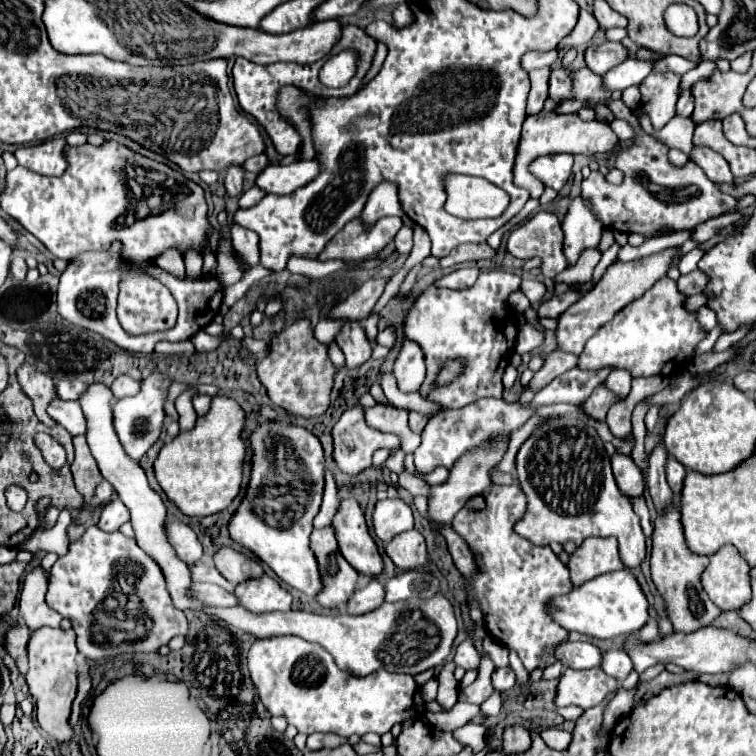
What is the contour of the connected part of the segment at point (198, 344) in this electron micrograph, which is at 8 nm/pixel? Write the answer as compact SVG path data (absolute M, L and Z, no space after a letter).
M200 329L193 337L191 341L198 352L211 352L217 350L213 348L213 336L208 335L203 329Z

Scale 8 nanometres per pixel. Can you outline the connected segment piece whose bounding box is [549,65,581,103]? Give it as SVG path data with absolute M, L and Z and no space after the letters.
M573 65L573 67L567 67L567 69L563 69L563 67L551 69L551 75L549 75L549 97L555 103L561 103L565 99L573 99L569 71L577 69L577 67L581 67L581 65Z

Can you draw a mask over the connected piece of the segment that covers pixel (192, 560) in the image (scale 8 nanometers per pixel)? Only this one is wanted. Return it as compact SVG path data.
M169 521L167 523L167 535L169 535L169 541L175 547L177 555L187 565L199 563L199 559L203 555L203 547L201 547L195 531L189 525L185 525L181 521Z

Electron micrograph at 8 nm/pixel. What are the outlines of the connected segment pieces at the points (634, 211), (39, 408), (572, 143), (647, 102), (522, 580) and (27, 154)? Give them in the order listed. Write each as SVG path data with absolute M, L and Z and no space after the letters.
M609 101L607 105L615 119L625 119L637 129L637 137L633 147L617 155L617 169L625 173L623 183L610 184L599 171L592 171L581 183L581 197L589 203L591 211L605 229L613 227L621 233L641 233L645 237L655 237L655 231L661 227L671 227L675 231L693 229L711 217L735 209L737 199L725 197L725 193L711 185L699 165L689 161L685 167L673 167L667 159L669 147L645 135L637 117L629 107L625 107L623 101Z
M23 363L17 369L17 379L19 379L19 385L21 385L23 393L33 401L35 415L39 417L39 421L45 423L47 427L53 427L55 421L51 421L51 417L47 415L45 409L57 397L55 381L49 375L45 375L43 371L31 367L29 363Z
M541 111L535 115L529 115L523 123L523 133L521 133L521 141L517 147L517 159L515 159L515 179L513 183L517 187L523 187L529 191L531 199L541 197L543 193L543 185L539 181L535 181L535 177L531 177L527 173L527 165L541 155L549 155L549 153L557 153L557 151L569 151L569 153L583 153L583 155L595 155L595 153L609 153L613 151L613 147L619 143L617 135L613 133L613 129L609 127L609 123L603 121L581 121L577 113L573 115L557 115L557 113L549 113L549 111Z
M651 73L641 85L641 107L647 111L655 129L661 129L669 119L675 117L679 75L657 75Z
M519 483L509 487L495 485L487 493L467 501L453 517L453 529L469 543L479 567L471 587L467 587L465 581L465 591L473 593L481 603L491 637L513 647L523 661L523 667L531 673L537 667L549 667L539 663L541 653L545 647L557 645L567 637L567 631L551 617L551 601L559 595L567 595L573 585L569 581L569 569L559 561L551 547L537 547L513 533L513 523L517 517L523 517L523 507L527 507L527 499L523 497Z
M55 137L33 147L19 147L15 151L19 165L35 171L39 175L61 175L67 169L63 157L65 137Z

